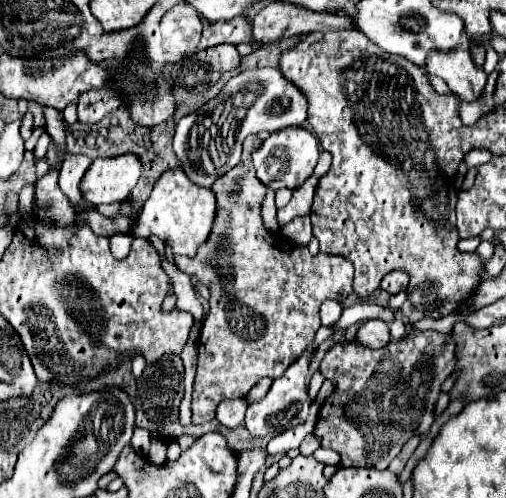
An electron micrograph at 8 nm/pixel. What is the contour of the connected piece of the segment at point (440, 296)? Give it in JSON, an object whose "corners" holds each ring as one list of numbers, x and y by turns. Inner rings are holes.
{"corners":[[337,30,337,32,327,32,327,34,309,32,305,36,301,36,299,44,281,52,279,70,287,80,295,82,295,86,299,86,299,90,303,90,303,94,307,94,307,122,309,122,311,130,315,132,323,150,329,152,333,158,329,172,317,184,313,212,311,212,313,234,317,236,317,240,321,244,321,252,341,254,355,266,353,292,361,298,367,298,369,294,373,294,373,290,379,288,379,282,383,280,383,276,387,276,391,270,403,270,411,278,411,282,407,286,407,300,413,304,415,310,423,312,425,316,429,316,433,320,439,320,441,316,447,316,447,314,469,314,471,294,475,294,475,286,479,286,479,282,483,280,483,258,471,256,471,254,461,254,457,248,459,232,455,226,455,206,457,206,455,180,457,180,457,172,459,172,459,166,461,166,465,154,479,146,479,134,477,134,475,126,465,126,459,120,459,116,457,116,459,100,455,96,437,94,429,82,429,76,419,66,415,66,413,62,409,62,403,56,387,54,385,50,381,50,379,46,369,42,367,36,363,36,359,30]]}

